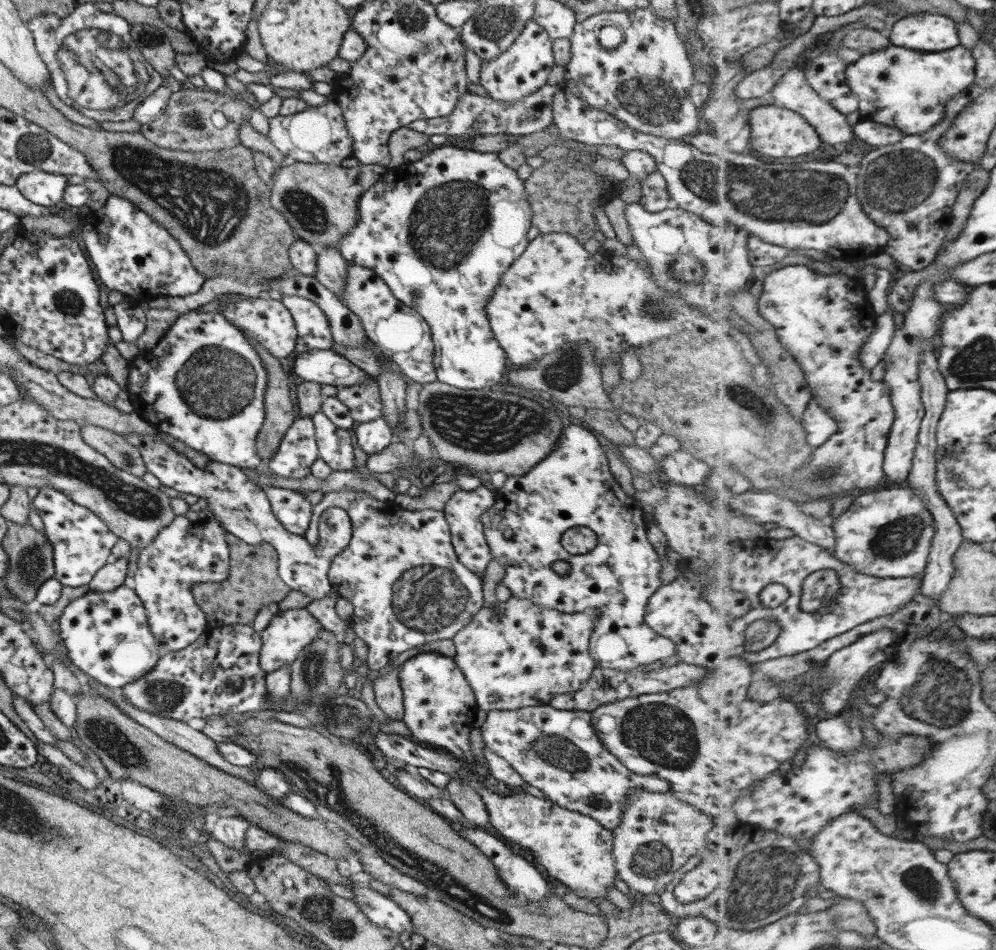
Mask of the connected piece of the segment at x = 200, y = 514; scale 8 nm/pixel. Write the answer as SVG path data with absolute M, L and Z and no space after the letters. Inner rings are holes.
M204 505L202 511L189 509L184 515L178 515L170 524L158 532L154 542L142 549L136 563L134 573L134 592L141 598L146 608L147 622L151 633L162 646L163 652L178 652L190 646L204 631L208 629L206 615L196 605L192 595L192 587L199 582L222 582L230 574L230 549L227 534L222 523L212 514L209 506Z

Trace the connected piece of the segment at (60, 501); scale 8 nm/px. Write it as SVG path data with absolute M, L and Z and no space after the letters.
M51 486L40 488L31 506L40 515L44 523L44 534L54 548L55 575L53 577L63 586L88 585L98 570L110 562L110 552L119 537L111 532L102 519L90 509L72 502L71 498Z

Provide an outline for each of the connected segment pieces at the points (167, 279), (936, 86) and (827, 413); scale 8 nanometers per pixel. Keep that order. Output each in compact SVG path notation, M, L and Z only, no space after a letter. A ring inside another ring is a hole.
M111 195L104 207L90 210L80 219L82 242L86 246L86 255L90 265L96 268L96 274L110 290L118 290L128 298L134 297L148 302L158 296L186 296L202 288L205 278L195 270L190 257L179 242L151 216L137 209L129 200Z
M892 45L850 65L849 82L861 99L862 119L898 128L904 135L922 135L946 120L949 102L971 89L977 74L977 56L966 46L926 53Z
M817 400L812 401L805 412L804 423L809 431L809 443L818 448L825 445L840 430L840 423L830 410Z

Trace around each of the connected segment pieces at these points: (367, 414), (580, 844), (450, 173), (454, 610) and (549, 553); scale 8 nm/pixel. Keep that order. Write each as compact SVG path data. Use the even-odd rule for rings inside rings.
M368 377L360 385L337 387L335 397L350 409L356 424L383 416L384 404L375 377Z
M459 777L459 781L478 791L489 812L493 832L508 836L508 840L530 850L532 856L538 856L536 862L544 866L546 874L559 887L567 886L580 897L597 904L598 898L606 898L606 888L614 886L617 874L610 829L592 817L554 805L546 797L538 798L529 793L502 797L473 777Z
M447 145L438 147L433 151L430 151L422 157L421 160L415 162L404 162L400 166L397 166L393 170L388 168L384 173L381 174L380 180L374 183L372 187L366 192L362 192L362 197L359 200L358 205L358 214L359 218L357 218L357 225L348 233L345 234L345 237L342 239L341 246L339 246L338 250L341 252L341 255L346 258L346 260L352 260L354 263L358 263L360 266L364 266L373 270L379 277L382 277L382 280L390 287L390 290L393 292L393 295L404 304L411 306L420 316L424 317L424 321L428 324L430 328L430 332L432 335L433 345L434 345L434 362L435 362L435 371L437 380L443 382L444 384L455 387L456 389L464 389L464 390L482 390L482 389L490 389L491 386L498 383L500 378L502 378L502 374L504 374L505 370L509 367L507 354L504 352L504 349L500 346L498 339L492 334L492 330L490 330L490 324L488 322L488 315L486 314L486 305L489 301L489 298L494 294L495 288L499 287L499 282L501 281L501 276L509 269L509 266L526 250L528 246L528 230L530 230L530 226L532 226L532 209L529 205L529 196L526 193L525 182L520 179L518 176L517 170L510 168L506 163L500 160L499 154L494 152L490 153L480 153L474 150L468 150L460 148L459 146ZM414 292L419 292L420 297L416 297Z
M327 492L323 499L313 506L311 522L304 534L310 545L318 545L320 516L324 510L332 506L338 506L348 513L352 522L352 536L342 553L330 562L328 578L333 592L354 606L354 616L350 625L356 636L362 638L368 646L368 658L365 662L372 673L389 665L390 660L397 659L399 654L406 650L421 648L428 642L453 639L456 633L482 610L482 580L458 562L452 545L450 525L443 511L411 511L403 509L394 500L376 500L365 492Z
M567 423L558 446L536 466L523 475L508 475L502 489L495 493L493 506L481 514L481 519L492 560L498 561L505 570L500 584L508 587L514 598L526 598L544 609L563 613L599 610L600 623L594 625L589 640L590 658L597 667L632 671L659 660L665 661L676 654L677 646L670 638L658 634L645 623L646 608L652 594L664 586L660 579L662 564L648 541L649 524L639 501L626 495L620 488L610 471L608 455L592 430L583 424ZM578 526L590 528L596 534L597 544L587 554L572 555L563 548L561 540L569 528ZM558 560L570 564L568 575L558 575L552 570Z

